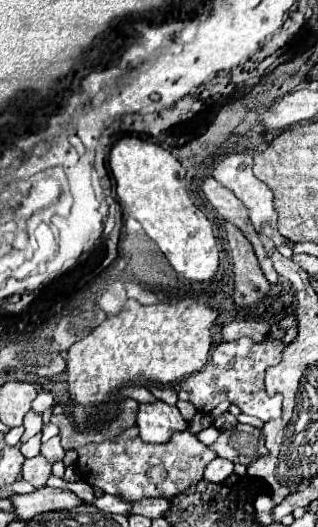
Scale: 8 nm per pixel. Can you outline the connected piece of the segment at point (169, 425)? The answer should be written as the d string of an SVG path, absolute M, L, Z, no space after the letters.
M164 402L140 404L136 424L140 424L140 438L148 444L162 444L172 438L172 434L188 430L188 422L180 416L176 406Z

